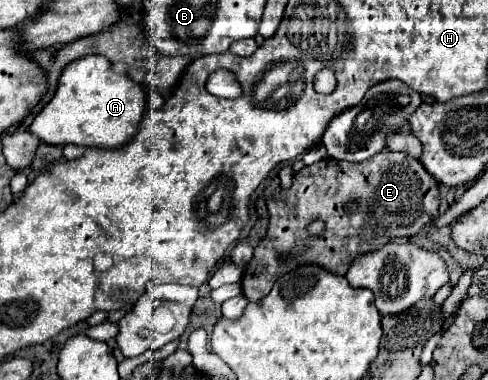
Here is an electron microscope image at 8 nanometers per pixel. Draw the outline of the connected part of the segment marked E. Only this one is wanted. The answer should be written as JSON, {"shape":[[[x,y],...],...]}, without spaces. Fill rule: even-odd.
{"shape":[[[382,150],[364,162],[324,158],[304,166],[294,174],[292,186],[288,190],[278,188],[266,204],[270,216],[268,234],[254,248],[254,256],[242,276],[242,292],[250,302],[264,298],[282,274],[300,264],[322,266],[332,274],[344,276],[354,256],[380,250],[386,240],[416,236],[438,214],[440,198],[438,184],[416,158],[404,152]],[[352,202],[360,202],[354,216],[348,212]],[[314,220],[322,220],[326,226],[320,236],[308,232],[308,224]],[[284,250],[292,250],[292,256],[284,258]]]}

